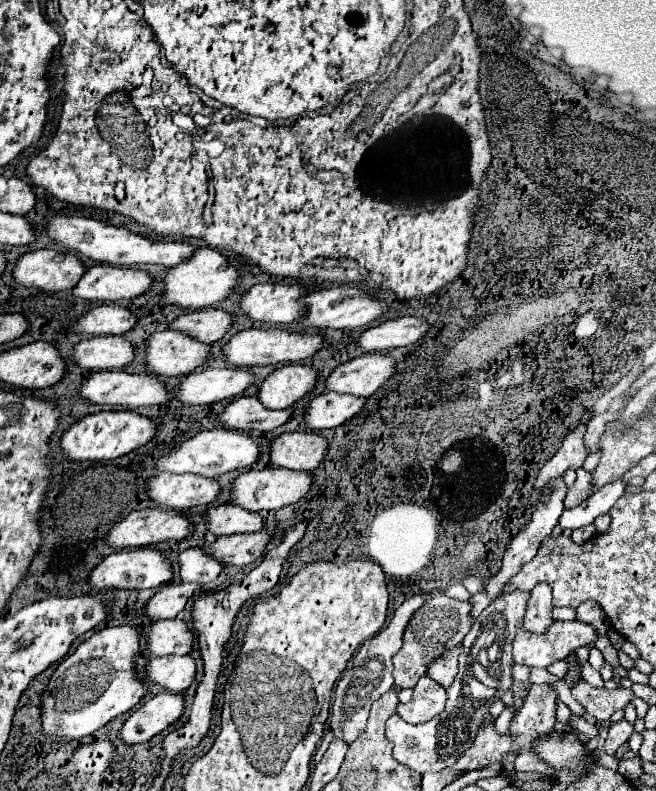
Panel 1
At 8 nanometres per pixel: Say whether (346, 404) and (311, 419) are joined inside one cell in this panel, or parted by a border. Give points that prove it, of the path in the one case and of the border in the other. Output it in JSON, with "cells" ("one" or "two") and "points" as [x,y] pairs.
{"cells":"one","points":[[328,412]]}

